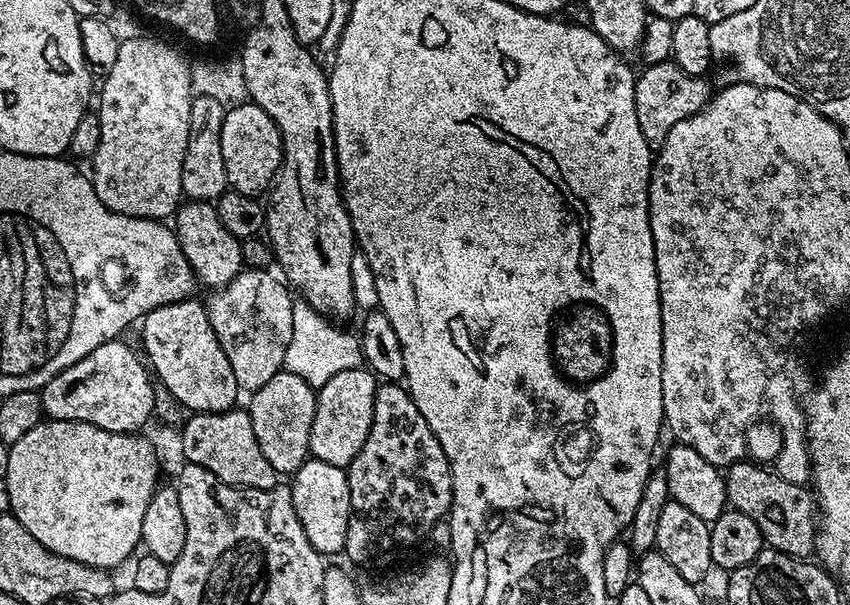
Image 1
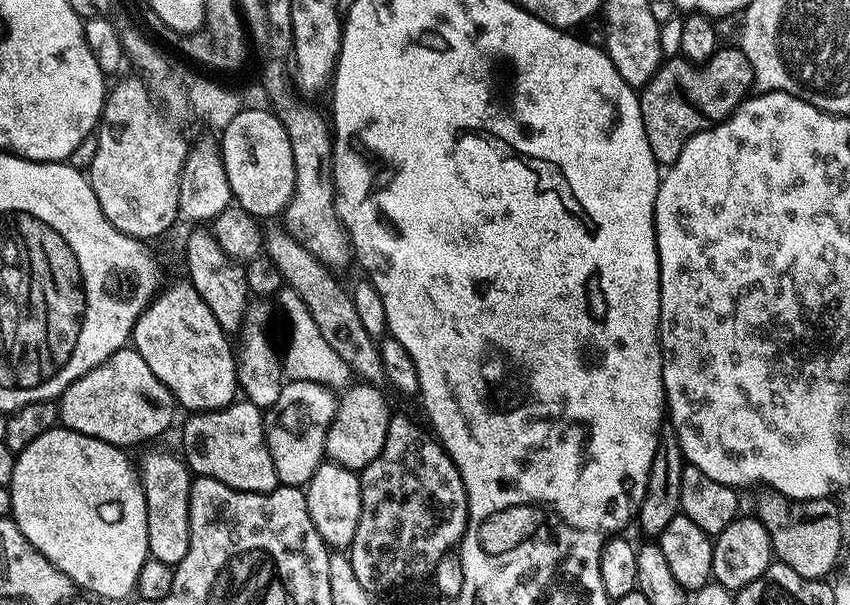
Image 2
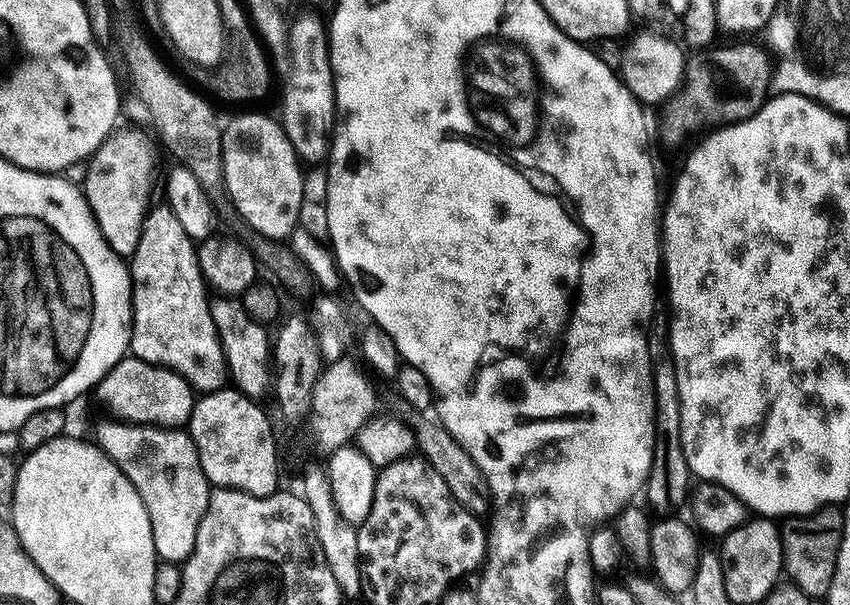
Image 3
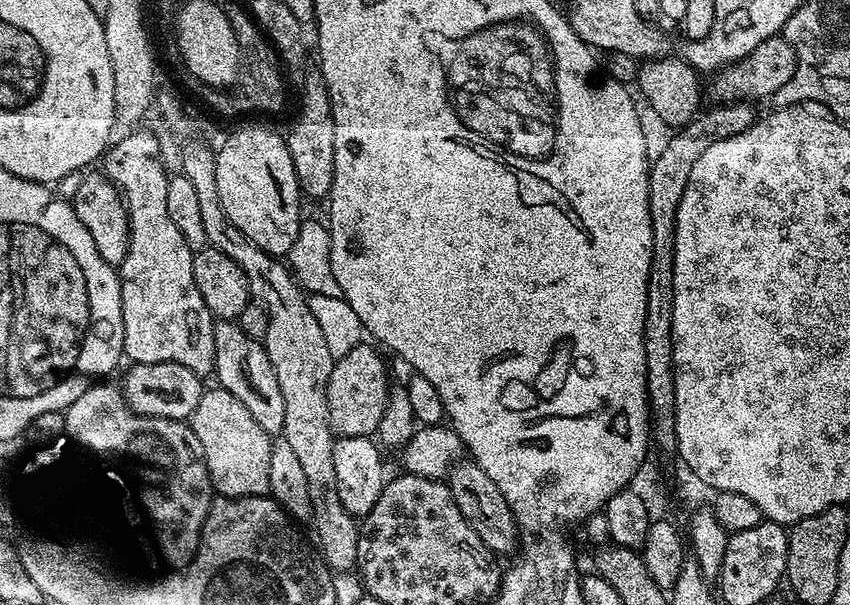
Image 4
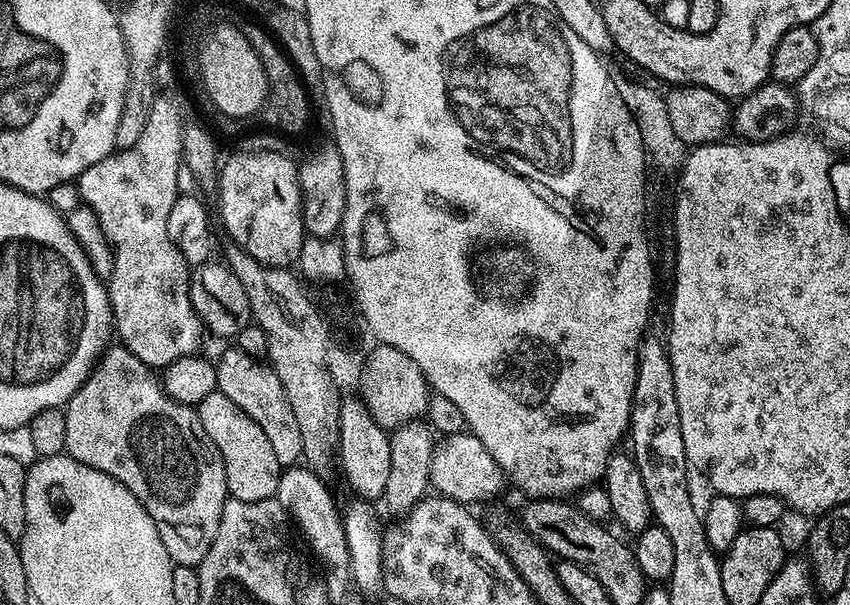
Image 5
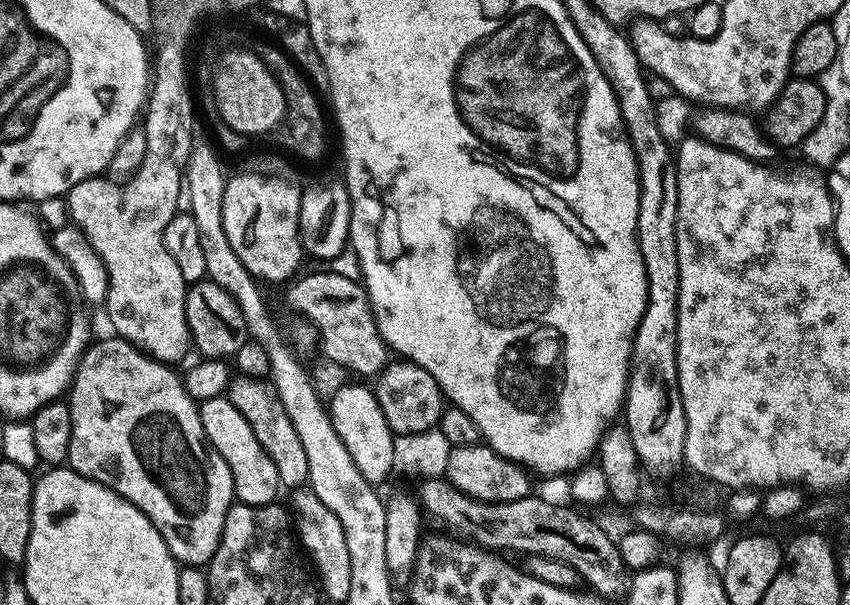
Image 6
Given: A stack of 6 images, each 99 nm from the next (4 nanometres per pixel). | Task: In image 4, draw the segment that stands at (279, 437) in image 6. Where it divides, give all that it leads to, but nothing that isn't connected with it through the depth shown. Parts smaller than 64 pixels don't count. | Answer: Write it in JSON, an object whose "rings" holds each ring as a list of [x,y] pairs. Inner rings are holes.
{"rings":[[[217,319],[215,325],[215,383],[219,387],[226,389],[230,394],[234,394],[234,398],[238,398],[238,402],[242,402],[242,406],[246,406],[246,410],[250,410],[250,414],[254,414],[254,420],[258,422],[258,426],[262,426],[262,430],[266,430],[269,436],[275,438],[281,435],[286,422],[286,402],[282,402],[282,390],[278,387],[278,374],[274,374],[274,366],[270,362],[270,354],[264,349],[263,343],[250,338],[250,334],[246,334],[246,330],[242,330],[242,326],[235,319]]]}

